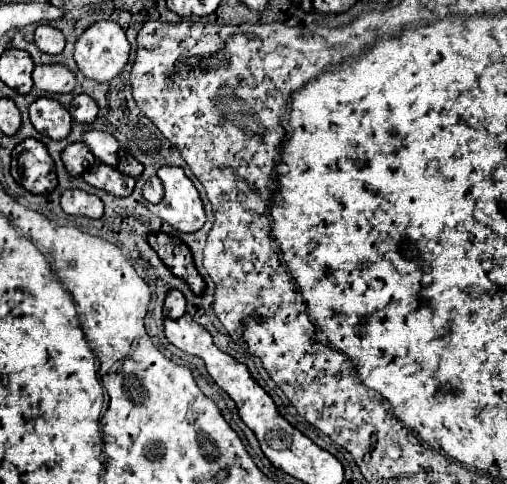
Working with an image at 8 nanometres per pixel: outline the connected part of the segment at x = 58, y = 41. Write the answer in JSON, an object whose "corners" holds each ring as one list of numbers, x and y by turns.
{"corners":[[39,25,35,29,35,43,43,53,49,55,59,55,65,47,65,37,59,29,49,27,49,25]]}

